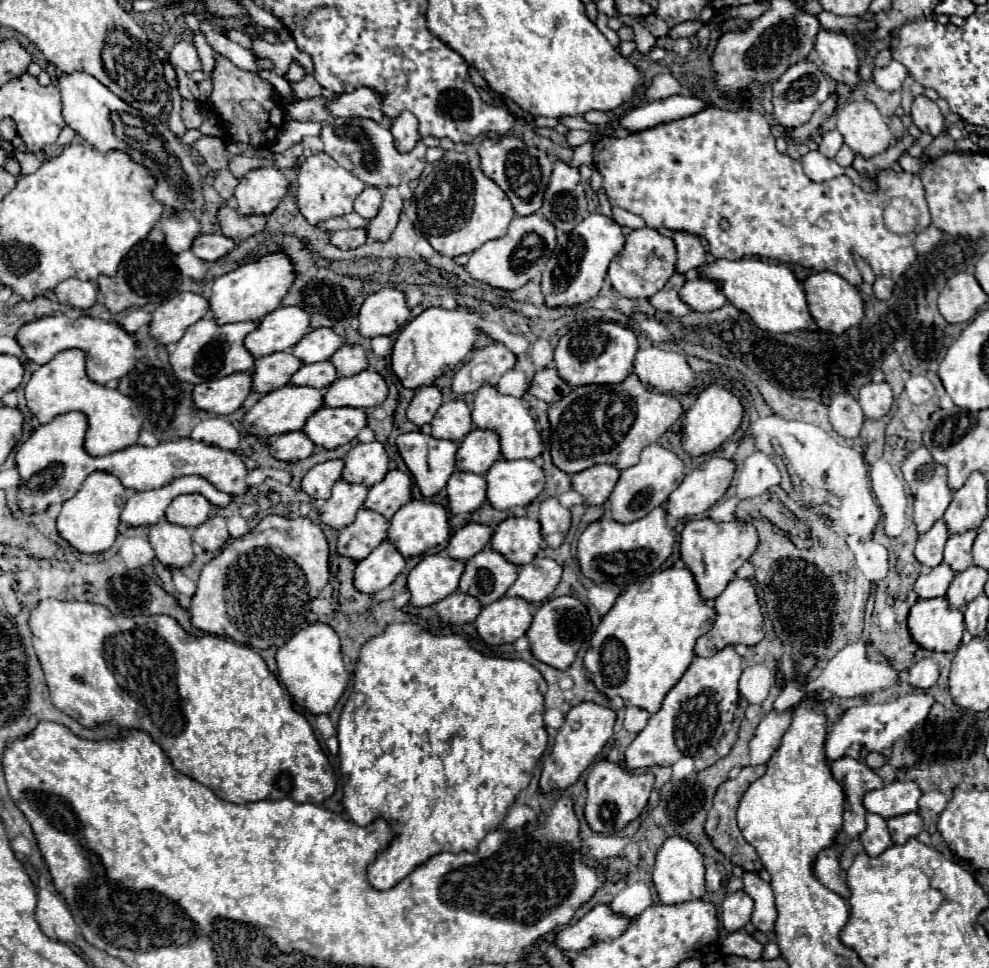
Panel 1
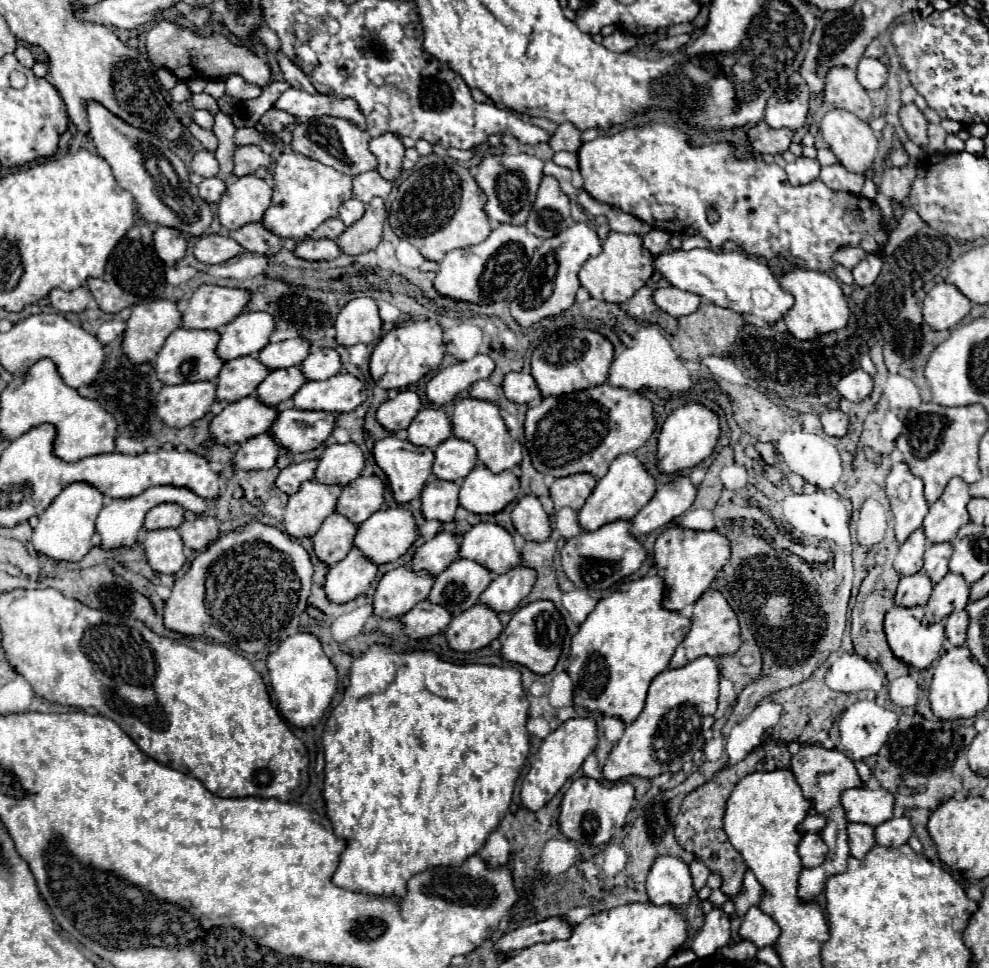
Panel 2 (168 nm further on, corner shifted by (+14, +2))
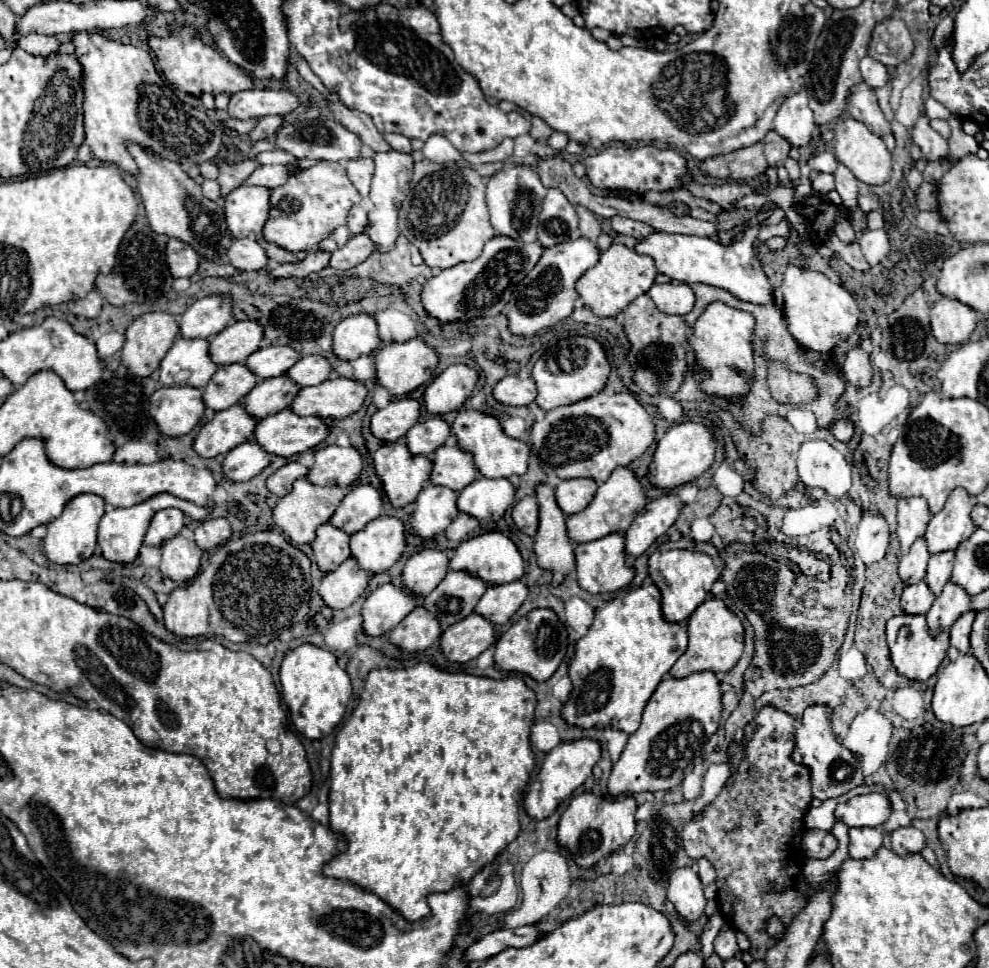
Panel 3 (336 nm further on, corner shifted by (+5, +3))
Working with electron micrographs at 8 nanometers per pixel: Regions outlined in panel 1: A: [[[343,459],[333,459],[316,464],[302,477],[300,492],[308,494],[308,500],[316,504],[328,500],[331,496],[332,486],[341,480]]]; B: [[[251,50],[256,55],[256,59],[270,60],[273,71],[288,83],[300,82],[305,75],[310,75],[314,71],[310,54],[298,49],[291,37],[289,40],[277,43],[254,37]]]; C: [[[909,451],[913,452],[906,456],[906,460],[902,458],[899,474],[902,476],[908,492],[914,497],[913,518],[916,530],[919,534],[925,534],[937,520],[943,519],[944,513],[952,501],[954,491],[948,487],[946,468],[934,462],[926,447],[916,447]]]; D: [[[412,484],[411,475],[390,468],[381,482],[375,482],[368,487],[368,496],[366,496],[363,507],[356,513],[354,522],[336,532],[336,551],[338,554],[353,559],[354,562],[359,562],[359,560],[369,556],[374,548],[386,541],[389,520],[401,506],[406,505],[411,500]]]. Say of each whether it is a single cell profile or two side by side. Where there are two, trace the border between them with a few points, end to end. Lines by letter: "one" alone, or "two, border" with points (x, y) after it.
A: one
B: two, border (305, 74), (294, 61), (287, 67), (282, 74), (283, 76)
C: one
D: two, border (362, 507), (377, 511), (388, 521)

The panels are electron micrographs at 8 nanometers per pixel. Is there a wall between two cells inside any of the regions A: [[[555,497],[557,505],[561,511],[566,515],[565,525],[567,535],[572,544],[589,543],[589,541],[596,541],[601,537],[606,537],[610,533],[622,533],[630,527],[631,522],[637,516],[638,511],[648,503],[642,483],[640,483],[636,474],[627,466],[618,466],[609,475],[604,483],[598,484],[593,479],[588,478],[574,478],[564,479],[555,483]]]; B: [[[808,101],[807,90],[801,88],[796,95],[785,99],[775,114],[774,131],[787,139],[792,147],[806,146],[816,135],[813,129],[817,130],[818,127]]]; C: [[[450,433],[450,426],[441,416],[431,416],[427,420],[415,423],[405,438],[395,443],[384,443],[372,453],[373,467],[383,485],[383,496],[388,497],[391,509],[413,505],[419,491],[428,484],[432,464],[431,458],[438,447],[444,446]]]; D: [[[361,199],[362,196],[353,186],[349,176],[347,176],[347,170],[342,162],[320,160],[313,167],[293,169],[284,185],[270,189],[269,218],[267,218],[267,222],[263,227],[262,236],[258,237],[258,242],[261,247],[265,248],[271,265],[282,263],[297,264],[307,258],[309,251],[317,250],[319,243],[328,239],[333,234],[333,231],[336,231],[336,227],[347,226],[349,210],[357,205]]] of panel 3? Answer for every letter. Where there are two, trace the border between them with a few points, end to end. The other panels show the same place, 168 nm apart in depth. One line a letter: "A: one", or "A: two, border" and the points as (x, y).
A: two, border (598, 484), (591, 500), (581, 510), (566, 516)
B: one
C: two, border (405, 439), (406, 446), (413, 454), (423, 454), (430, 459)
D: two, border (260, 237), (291, 252), (301, 250), (307, 252)

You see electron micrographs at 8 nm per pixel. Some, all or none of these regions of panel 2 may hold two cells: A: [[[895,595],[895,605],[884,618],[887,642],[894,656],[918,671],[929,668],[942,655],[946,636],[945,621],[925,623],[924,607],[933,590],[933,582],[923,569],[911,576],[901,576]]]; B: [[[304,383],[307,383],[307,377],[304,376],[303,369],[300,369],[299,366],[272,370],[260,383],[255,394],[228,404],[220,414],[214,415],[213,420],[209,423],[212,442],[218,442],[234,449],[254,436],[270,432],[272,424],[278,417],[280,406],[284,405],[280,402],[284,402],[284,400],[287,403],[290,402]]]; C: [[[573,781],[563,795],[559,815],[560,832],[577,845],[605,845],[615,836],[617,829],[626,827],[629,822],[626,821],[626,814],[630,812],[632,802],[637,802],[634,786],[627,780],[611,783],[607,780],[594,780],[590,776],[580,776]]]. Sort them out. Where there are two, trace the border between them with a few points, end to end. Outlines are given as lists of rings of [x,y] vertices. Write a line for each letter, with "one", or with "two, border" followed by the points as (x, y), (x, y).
A: two, border (895, 605), (907, 607), (911, 605), (924, 606)
B: two, border (254, 394), (266, 404), (279, 407)
C: one

